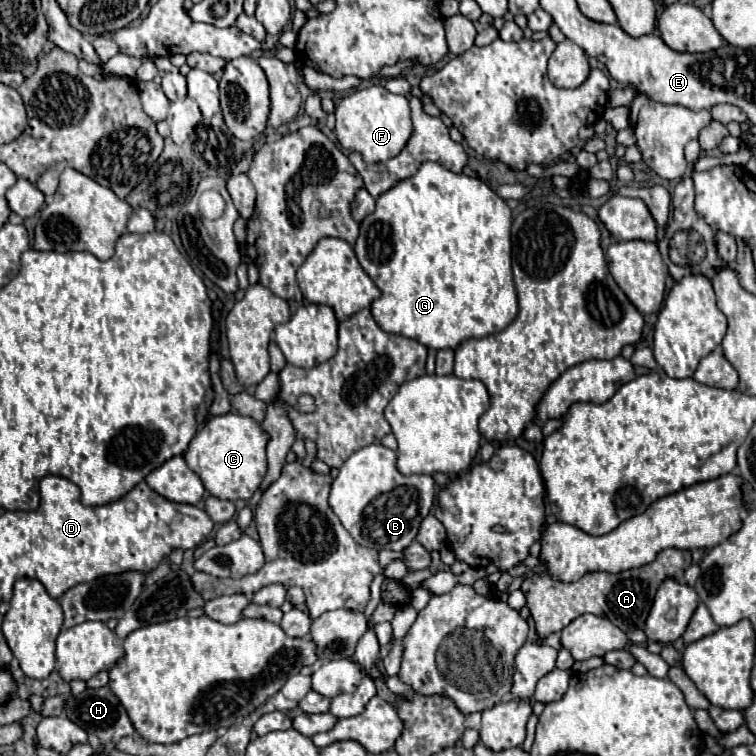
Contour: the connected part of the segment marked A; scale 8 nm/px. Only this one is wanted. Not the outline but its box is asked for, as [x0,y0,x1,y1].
[521,549,691,637]

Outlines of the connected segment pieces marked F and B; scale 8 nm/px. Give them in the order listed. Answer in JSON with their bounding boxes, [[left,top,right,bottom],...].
[[335,85,413,163],[329,443,437,551]]

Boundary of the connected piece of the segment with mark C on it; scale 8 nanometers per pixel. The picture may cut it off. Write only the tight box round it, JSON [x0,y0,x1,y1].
[187,413,269,499]

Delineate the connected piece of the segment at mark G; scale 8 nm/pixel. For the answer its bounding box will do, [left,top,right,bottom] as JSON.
[353,161,519,351]

